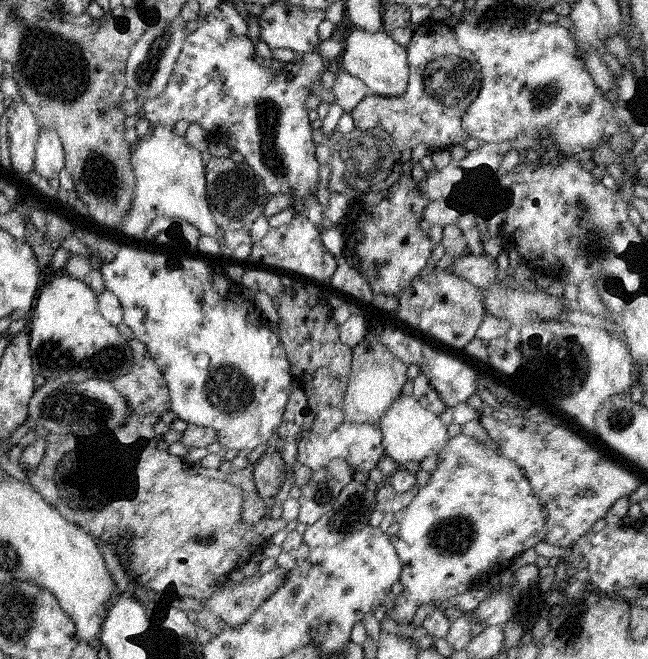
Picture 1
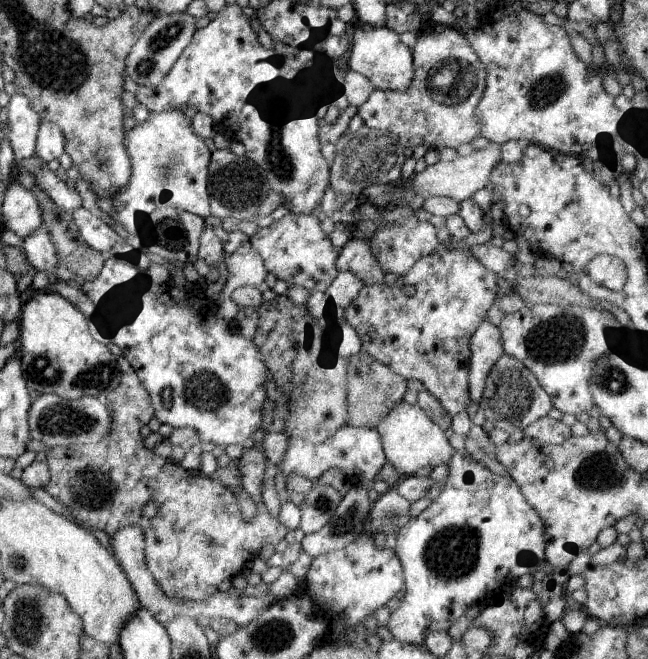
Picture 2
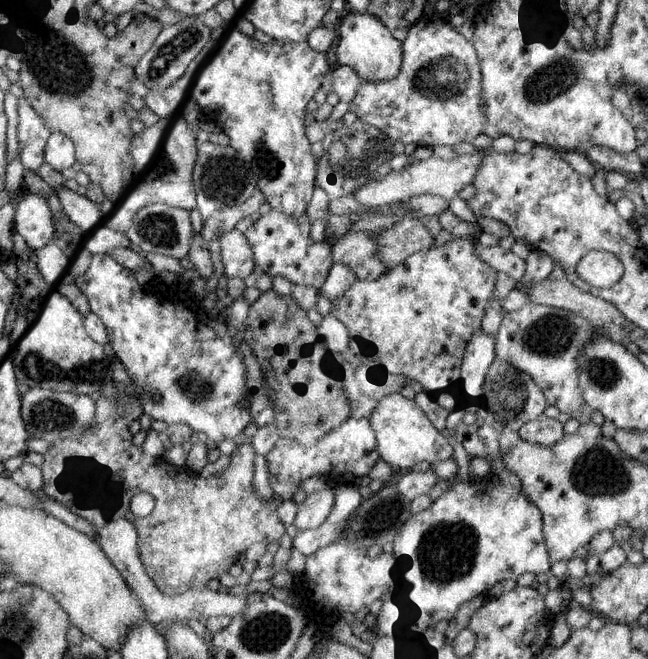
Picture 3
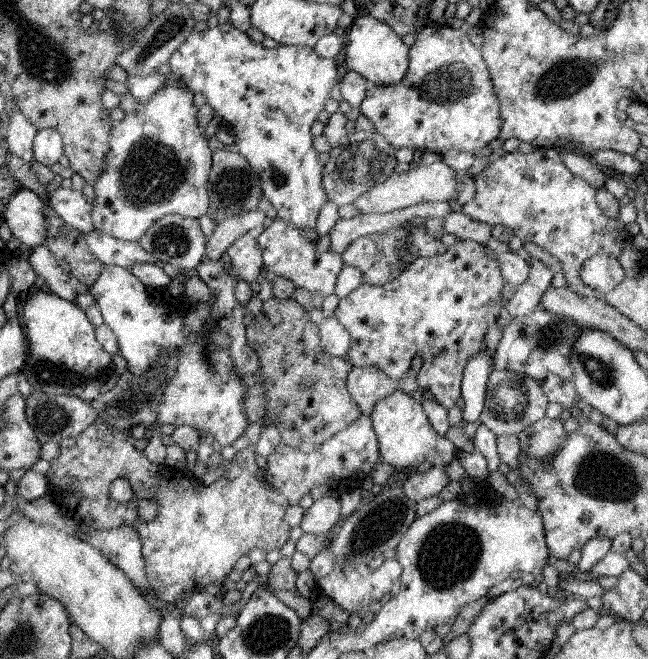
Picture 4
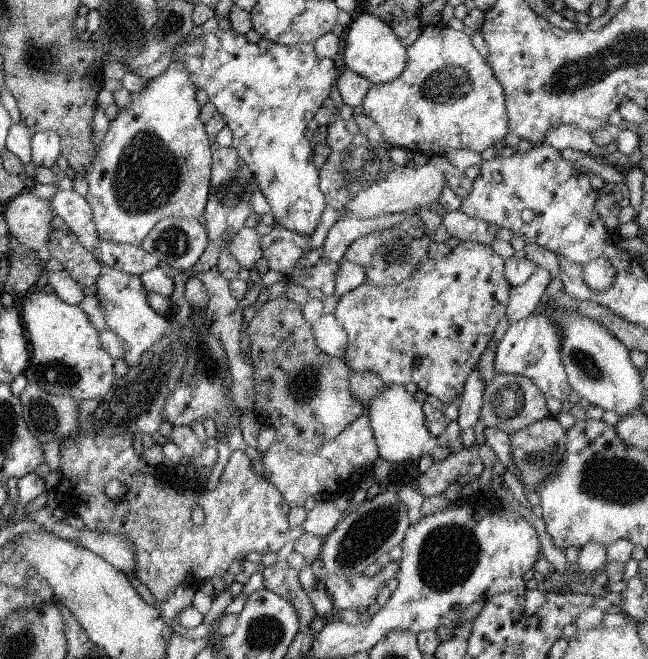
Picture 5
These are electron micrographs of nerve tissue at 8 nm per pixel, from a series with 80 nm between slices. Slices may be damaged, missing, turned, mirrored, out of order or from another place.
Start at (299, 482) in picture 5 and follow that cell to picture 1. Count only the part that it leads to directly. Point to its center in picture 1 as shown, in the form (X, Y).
(362, 446)

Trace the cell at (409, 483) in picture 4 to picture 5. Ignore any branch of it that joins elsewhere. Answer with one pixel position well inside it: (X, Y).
(438, 478)

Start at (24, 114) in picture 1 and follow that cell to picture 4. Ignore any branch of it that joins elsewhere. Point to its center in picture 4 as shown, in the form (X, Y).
(22, 132)

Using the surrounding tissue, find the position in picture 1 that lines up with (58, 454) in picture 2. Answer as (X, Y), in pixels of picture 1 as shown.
(54, 442)

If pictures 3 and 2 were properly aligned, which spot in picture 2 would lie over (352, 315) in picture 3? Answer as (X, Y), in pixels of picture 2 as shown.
(358, 319)

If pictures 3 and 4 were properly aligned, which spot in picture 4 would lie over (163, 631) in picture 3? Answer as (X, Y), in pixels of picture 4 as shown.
(168, 634)

